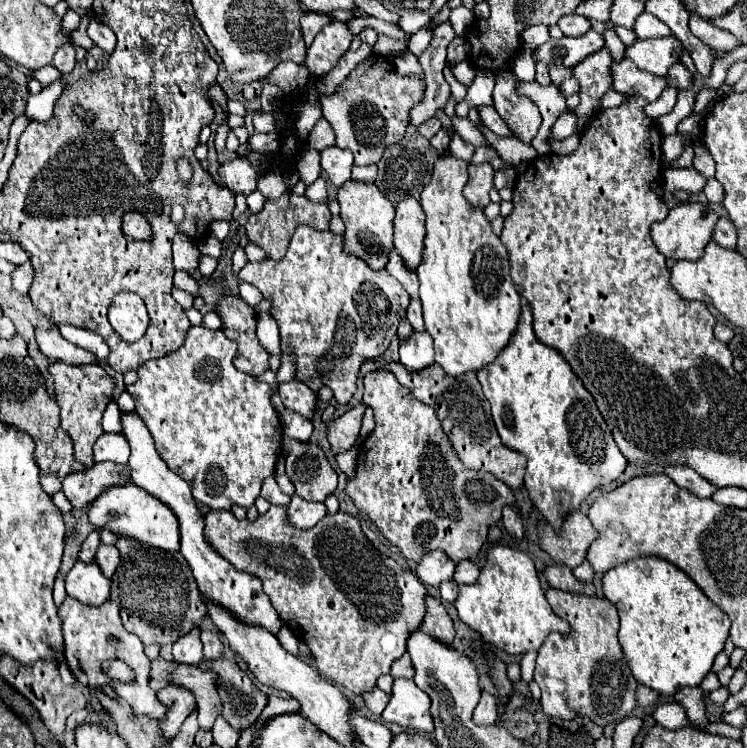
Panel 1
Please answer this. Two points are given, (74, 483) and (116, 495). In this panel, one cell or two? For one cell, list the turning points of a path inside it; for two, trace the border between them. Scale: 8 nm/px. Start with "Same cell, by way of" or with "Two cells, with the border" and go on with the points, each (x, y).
Two cells, with the border (86, 511), (86, 509), (107, 488), (110, 488), (111, 486), (121, 486), (121, 484), (128, 484), (131, 481)

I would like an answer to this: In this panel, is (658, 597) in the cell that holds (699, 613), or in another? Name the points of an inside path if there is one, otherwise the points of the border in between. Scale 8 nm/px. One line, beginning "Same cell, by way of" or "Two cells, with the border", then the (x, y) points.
Same cell, by way of (681, 618)

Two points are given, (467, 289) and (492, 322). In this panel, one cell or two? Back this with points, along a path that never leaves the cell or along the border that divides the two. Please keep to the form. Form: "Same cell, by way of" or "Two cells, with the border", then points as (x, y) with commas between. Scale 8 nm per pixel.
Same cell, by way of (481, 306)

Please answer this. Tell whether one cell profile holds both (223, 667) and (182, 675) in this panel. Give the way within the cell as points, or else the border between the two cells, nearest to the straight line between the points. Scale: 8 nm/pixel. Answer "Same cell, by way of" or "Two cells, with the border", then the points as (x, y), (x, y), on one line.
Two cells, with the border (198, 666), (202, 671), (213, 671), (216, 674), (216, 689), (217, 694), (220, 696), (220, 701), (222, 704), (222, 715)

